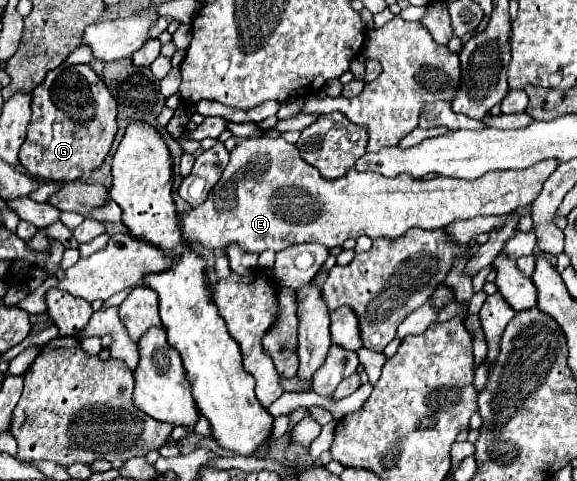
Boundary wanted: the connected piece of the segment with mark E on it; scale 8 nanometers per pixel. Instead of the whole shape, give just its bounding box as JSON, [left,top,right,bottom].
[178,137,560,253]

